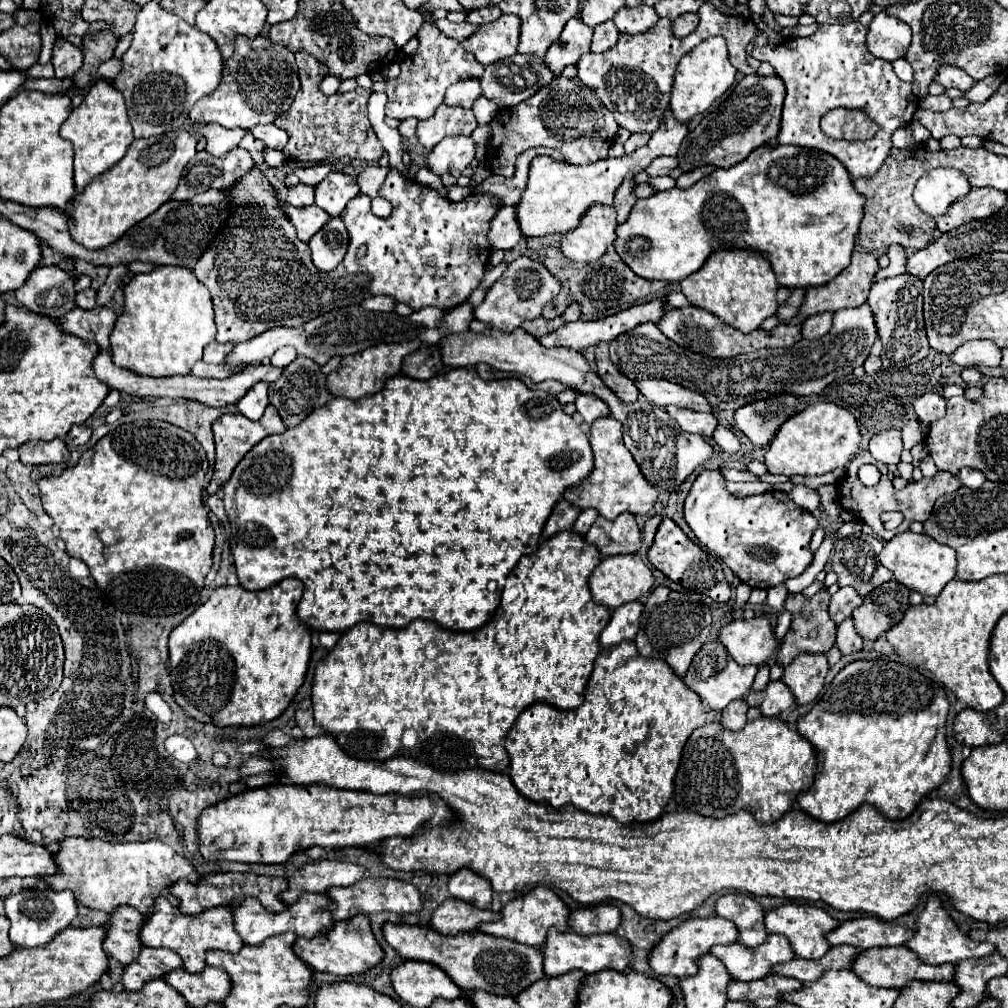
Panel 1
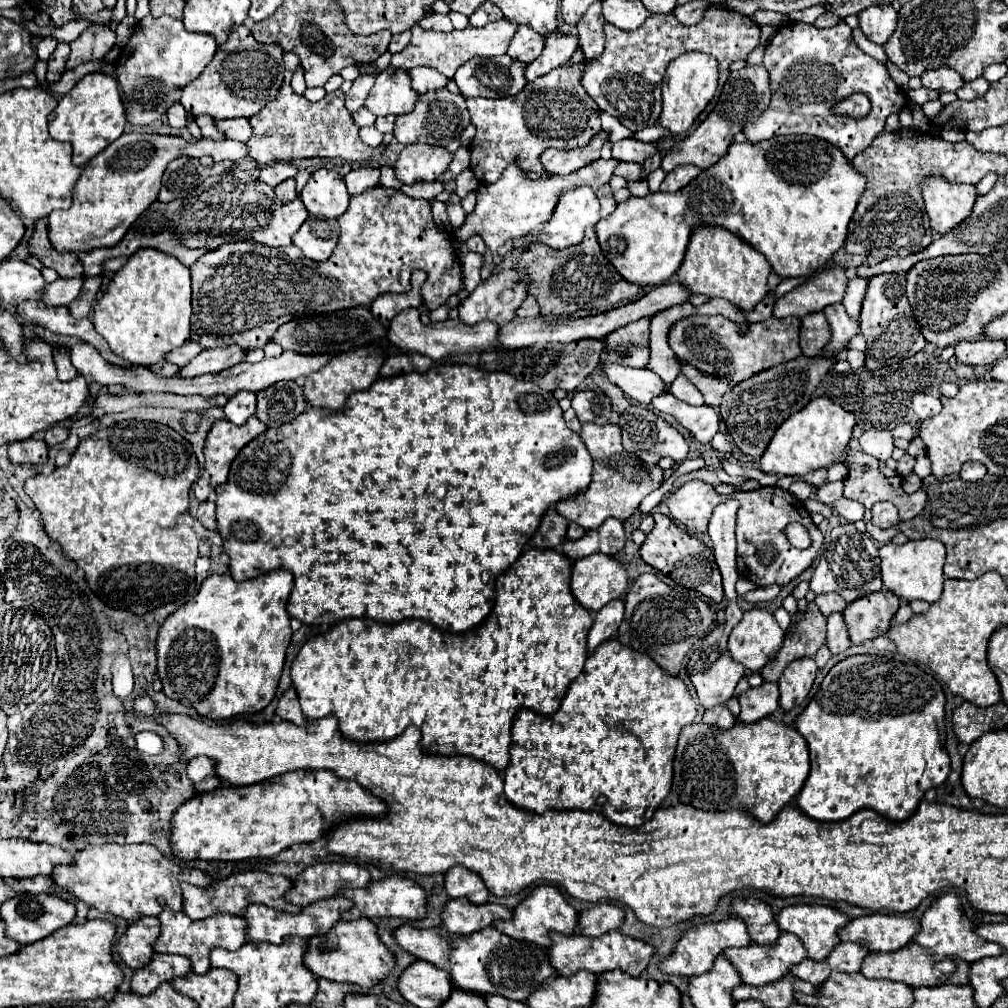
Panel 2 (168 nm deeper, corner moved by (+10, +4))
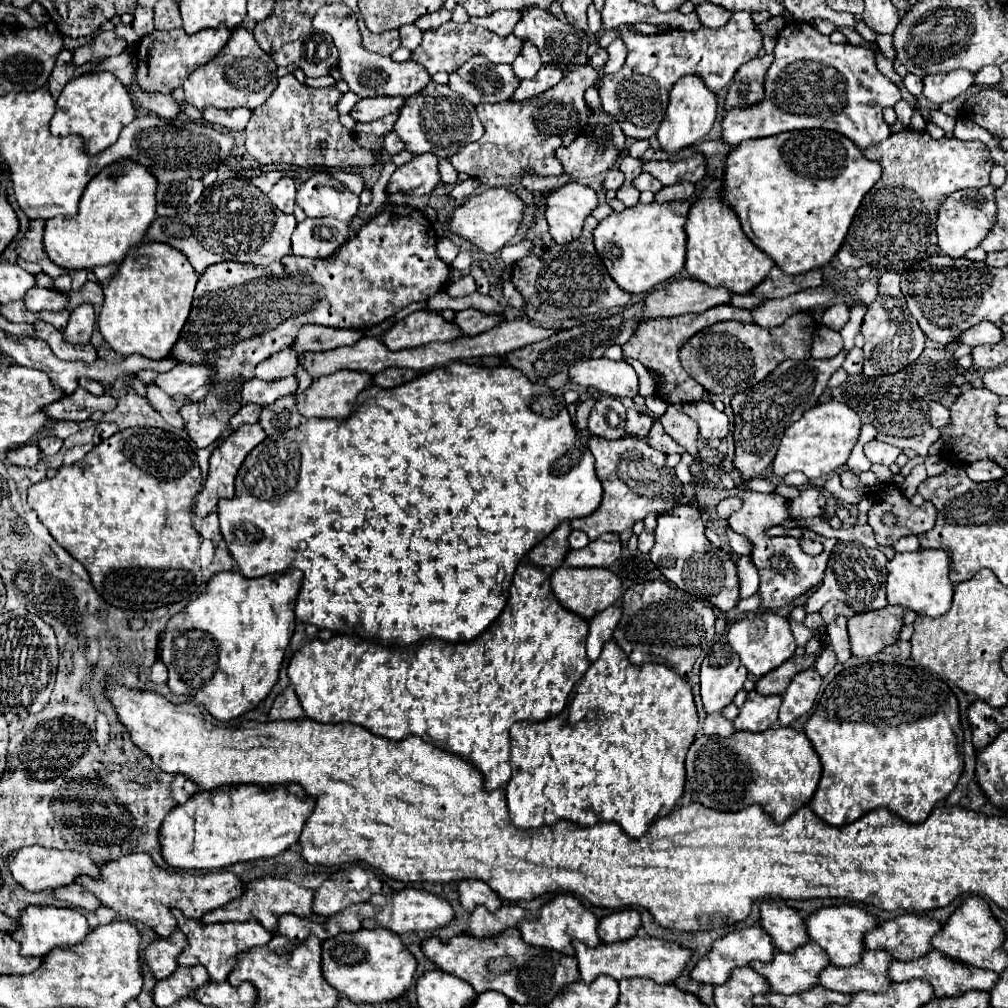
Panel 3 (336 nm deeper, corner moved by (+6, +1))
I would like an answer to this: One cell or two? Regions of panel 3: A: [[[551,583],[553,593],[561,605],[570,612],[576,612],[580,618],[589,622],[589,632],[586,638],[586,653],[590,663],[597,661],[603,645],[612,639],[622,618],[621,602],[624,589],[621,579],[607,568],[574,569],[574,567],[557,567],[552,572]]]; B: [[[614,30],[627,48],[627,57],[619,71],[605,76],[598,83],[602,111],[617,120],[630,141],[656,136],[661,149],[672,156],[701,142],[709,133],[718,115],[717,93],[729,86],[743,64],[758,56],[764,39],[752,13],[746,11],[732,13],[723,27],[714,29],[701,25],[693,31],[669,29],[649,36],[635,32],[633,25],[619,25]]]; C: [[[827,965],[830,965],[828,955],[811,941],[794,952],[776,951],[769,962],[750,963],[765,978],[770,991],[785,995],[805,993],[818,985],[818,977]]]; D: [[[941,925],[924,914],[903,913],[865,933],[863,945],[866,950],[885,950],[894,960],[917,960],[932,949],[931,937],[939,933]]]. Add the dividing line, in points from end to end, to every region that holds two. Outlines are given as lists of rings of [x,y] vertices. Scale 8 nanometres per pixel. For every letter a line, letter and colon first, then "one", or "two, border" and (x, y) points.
A: two, border (618, 603), (613, 602), (588, 621)
B: two, border (716, 93), (696, 74), (681, 77), (670, 88), (666, 109), (656, 129), (656, 135)
C: one
D: one

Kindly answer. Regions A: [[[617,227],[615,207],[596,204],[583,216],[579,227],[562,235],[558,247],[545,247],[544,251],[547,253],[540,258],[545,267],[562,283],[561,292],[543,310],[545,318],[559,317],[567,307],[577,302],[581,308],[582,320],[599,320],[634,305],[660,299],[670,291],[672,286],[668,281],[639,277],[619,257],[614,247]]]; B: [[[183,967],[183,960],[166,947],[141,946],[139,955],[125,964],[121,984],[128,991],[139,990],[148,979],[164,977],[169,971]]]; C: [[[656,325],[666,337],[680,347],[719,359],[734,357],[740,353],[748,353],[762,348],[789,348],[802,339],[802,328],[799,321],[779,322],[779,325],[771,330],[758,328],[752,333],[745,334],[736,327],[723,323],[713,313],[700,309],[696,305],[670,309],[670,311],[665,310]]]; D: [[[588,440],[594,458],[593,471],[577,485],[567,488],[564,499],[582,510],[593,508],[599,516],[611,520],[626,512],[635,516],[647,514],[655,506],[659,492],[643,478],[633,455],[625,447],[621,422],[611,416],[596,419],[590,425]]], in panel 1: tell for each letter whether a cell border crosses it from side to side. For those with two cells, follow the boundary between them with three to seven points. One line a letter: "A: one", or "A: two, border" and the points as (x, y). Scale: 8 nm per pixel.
A: two, border (559, 246), (560, 250), (569, 259), (578, 262), (597, 261), (611, 245), (613, 246)
B: one
C: one
D: one

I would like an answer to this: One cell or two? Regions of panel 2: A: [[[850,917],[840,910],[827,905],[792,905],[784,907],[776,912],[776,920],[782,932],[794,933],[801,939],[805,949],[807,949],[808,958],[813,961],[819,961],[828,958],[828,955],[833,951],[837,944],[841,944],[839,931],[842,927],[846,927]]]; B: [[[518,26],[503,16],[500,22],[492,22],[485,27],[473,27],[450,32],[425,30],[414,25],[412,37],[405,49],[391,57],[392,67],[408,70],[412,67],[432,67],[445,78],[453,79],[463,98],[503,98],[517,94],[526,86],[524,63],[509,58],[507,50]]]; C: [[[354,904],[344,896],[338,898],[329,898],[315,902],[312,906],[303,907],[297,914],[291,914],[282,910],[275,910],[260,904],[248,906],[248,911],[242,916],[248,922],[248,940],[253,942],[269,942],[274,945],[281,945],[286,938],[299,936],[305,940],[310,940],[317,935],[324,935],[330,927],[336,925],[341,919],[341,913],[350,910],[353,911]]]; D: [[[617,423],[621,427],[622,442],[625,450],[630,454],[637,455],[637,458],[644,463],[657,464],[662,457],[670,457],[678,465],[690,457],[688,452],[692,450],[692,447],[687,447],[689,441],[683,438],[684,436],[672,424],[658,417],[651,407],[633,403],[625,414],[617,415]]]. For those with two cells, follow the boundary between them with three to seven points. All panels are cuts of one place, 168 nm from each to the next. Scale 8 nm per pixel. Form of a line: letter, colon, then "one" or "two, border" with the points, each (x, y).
A: one
B: two, border (505, 54), (472, 56), (456, 69), (452, 78)
C: one
D: one

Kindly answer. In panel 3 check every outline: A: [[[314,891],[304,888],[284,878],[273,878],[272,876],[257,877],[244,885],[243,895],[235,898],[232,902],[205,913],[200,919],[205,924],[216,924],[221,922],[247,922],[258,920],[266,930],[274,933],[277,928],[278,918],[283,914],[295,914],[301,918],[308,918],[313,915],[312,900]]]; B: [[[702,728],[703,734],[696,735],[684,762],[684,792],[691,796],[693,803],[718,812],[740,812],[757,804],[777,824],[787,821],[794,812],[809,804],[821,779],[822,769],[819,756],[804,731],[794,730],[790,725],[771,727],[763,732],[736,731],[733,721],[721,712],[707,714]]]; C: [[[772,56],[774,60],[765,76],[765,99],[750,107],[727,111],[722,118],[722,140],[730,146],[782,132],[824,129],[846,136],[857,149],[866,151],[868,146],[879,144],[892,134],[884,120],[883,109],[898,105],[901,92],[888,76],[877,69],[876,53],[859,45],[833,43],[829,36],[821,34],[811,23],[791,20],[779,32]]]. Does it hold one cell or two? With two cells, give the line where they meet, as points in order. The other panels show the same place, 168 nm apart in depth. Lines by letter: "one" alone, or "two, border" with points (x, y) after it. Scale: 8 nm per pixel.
A: one
B: two, border (736, 731), (724, 737), (718, 734), (703, 733)
C: one

